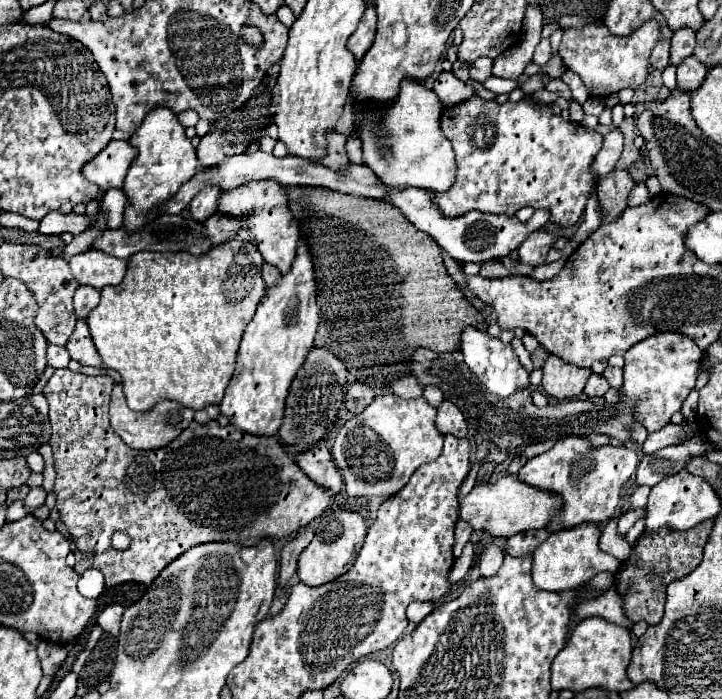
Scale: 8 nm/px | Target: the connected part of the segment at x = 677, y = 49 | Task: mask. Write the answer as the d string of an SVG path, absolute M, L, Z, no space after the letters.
M680 28L680 30L674 30L674 36L672 36L672 48L670 48L670 64L676 66L680 64L686 56L692 54L696 46L696 32L692 28Z

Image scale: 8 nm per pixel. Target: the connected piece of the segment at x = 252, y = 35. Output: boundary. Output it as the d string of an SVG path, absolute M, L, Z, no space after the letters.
M244 26L240 36L244 38L244 42L248 42L252 46L262 46L264 44L264 36L260 34L260 28L256 28L256 26Z

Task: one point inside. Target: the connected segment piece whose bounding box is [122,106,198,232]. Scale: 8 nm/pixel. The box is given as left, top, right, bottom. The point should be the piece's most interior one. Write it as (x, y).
(166, 159)

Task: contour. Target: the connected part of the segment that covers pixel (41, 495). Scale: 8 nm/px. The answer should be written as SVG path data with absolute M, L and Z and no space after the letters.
M36 486L36 488L30 488L30 492L28 492L28 496L26 496L24 504L26 504L28 512L32 512L34 508L42 506L42 504L44 504L44 500L46 500L46 490L44 490L42 486Z

